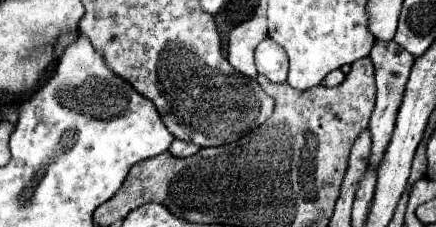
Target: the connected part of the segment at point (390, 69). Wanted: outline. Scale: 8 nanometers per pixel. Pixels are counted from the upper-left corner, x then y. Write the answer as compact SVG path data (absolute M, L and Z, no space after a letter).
M376 41L372 51L370 51L370 59L376 67L376 87L378 87L378 95L376 95L376 107L372 111L370 117L370 131L372 131L372 155L370 155L370 163L376 163L376 169L380 165L380 155L384 155L384 147L390 143L392 139L392 131L394 131L394 123L396 123L396 115L402 103L402 95L404 95L404 87L414 63L414 57L404 51L396 41Z

